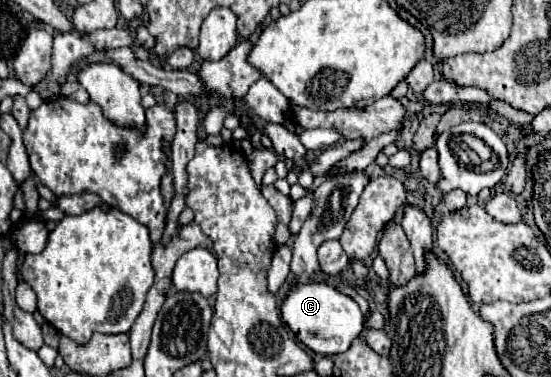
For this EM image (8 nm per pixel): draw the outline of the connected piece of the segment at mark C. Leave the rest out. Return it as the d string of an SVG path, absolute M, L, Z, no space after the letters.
M328 283L294 285L282 303L282 319L296 337L318 355L344 353L364 329L364 315L358 303Z

